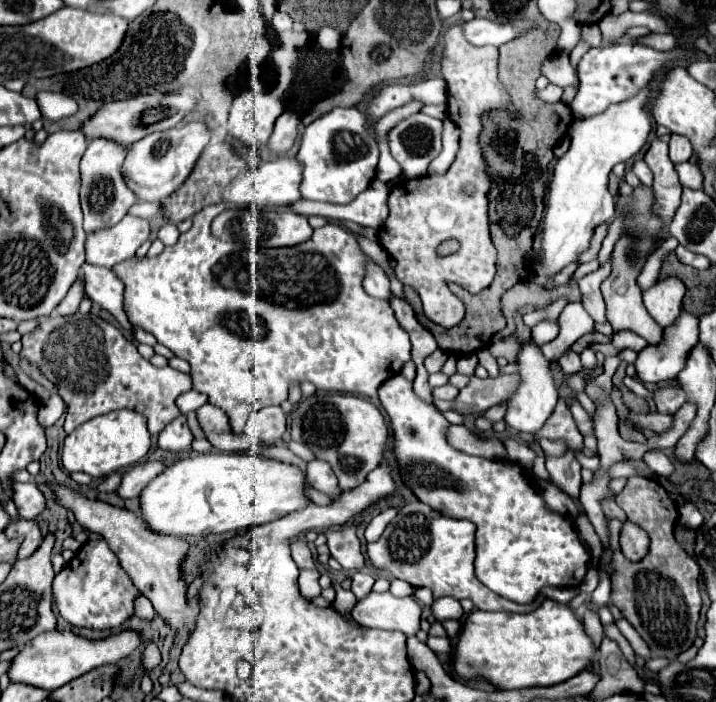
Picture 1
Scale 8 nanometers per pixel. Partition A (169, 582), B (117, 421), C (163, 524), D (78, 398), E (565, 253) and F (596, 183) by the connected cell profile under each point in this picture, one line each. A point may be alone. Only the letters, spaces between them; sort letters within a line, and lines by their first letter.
A
B
C
D
E F

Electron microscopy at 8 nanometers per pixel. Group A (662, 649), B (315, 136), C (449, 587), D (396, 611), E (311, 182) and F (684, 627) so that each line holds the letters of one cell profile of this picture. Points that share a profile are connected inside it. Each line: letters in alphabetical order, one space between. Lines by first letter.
A F
B E
C
D

